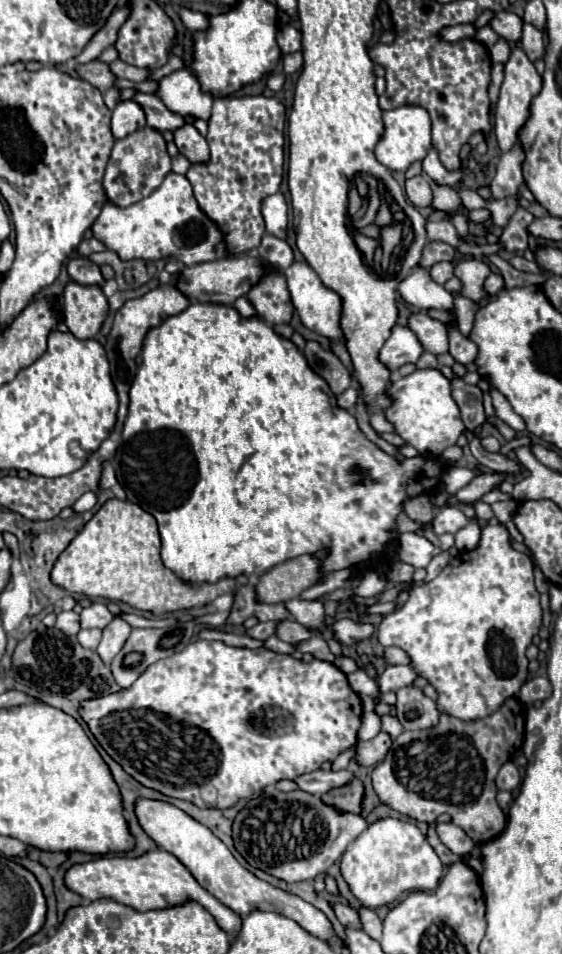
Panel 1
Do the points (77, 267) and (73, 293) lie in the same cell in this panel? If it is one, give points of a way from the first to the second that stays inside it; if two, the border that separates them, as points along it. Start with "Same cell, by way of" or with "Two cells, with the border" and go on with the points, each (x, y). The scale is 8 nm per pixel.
Two cells, with the border (71, 280), (75, 280), (76, 282), (78, 282), (78, 284), (83, 284), (84, 286), (97, 284), (98, 286), (104, 287)

